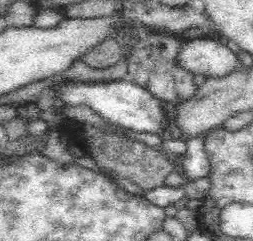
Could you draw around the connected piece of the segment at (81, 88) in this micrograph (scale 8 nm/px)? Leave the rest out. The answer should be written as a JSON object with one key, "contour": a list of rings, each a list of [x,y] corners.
{"contour":[[[129,80],[113,81],[109,83],[93,83],[93,84],[80,84],[78,87],[65,87],[66,84],[62,84],[62,89],[57,89],[61,94],[64,101],[69,105],[83,105],[88,104],[95,112],[97,112],[102,118],[106,118],[108,122],[112,124],[120,124],[123,128],[134,130],[135,132],[149,132],[149,134],[163,134],[165,128],[169,132],[169,127],[175,125],[174,118],[170,120],[169,125],[169,112],[163,108],[163,100],[161,100],[156,94],[153,94],[150,90],[147,90]]]}

